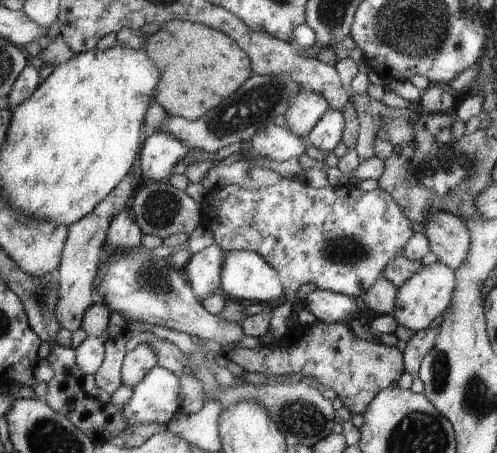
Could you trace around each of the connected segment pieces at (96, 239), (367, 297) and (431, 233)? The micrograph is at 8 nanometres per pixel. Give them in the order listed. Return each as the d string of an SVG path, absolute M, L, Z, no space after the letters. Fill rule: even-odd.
M138 170L131 171L128 176L122 178L122 183L105 199L100 202L92 212L86 214L85 218L80 218L78 222L70 224L69 237L66 238L64 253L62 254L61 266L57 269L60 280L58 288L58 302L56 302L56 318L60 322L60 327L70 333L80 328L80 322L84 312L88 312L90 306L94 304L93 283L96 281L97 272L101 268L102 252L106 248L106 241L110 226L113 224L114 216L122 209L129 206L133 197L134 189L138 182L135 176Z
M382 277L370 290L366 290L366 294L362 294L359 301L363 310L370 310L375 315L393 315L396 310L396 296L398 287L394 286L394 282Z
M437 210L426 220L424 234L430 242L430 252L452 270L464 264L470 250L470 230L462 218Z

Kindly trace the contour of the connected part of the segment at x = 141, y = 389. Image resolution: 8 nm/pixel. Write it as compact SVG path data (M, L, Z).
M155 367L133 388L130 400L122 407L122 418L129 428L139 424L168 425L179 413L180 380L172 371Z

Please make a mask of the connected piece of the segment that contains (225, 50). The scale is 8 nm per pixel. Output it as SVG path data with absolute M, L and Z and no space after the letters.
M172 20L160 25L160 30L147 38L145 47L154 61L164 60L167 67L162 71L160 84L154 94L157 106L164 108L171 116L182 117L196 121L210 112L211 109L221 105L221 102L236 93L244 85L244 80L250 79L250 58L248 52L234 42L228 34L222 30L214 30L213 27L189 21Z

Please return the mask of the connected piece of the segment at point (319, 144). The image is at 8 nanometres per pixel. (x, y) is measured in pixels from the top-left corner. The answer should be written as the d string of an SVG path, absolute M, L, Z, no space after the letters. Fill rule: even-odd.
M329 109L310 130L308 144L332 153L343 138L344 126L343 113Z

